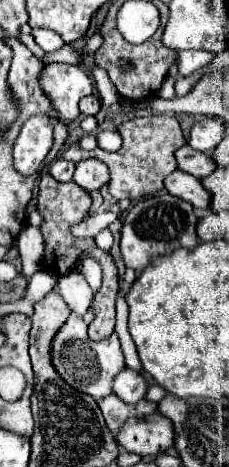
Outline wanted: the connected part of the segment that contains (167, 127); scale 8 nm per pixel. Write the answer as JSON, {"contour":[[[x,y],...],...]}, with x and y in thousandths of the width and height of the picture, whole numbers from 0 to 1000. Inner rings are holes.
{"contour":[[[725,246],[585,253],[524,263],[515,285],[533,289],[541,310],[507,328],[472,328],[472,323],[445,323],[445,319],[371,323],[349,319],[336,304],[297,313],[275,323],[271,334],[297,345],[323,345],[328,351],[393,340],[393,336],[463,349],[472,362],[480,362],[472,409],[507,430],[533,430],[550,422],[594,430],[594,426],[620,426],[638,418],[664,418],[664,413],[699,409],[716,400],[716,379],[742,375],[769,362],[769,340],[760,340],[769,319],[786,319],[812,306],[777,255]]]}

